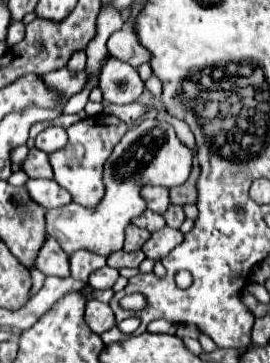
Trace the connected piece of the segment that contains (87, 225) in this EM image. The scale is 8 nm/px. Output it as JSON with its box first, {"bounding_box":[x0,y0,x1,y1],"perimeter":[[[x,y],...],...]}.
{"bounding_box":[47,119,195,255],"perimeter":[[[143,119],[139,125],[131,127],[123,139],[115,145],[111,157],[103,165],[103,185],[105,195],[99,205],[83,207],[69,203],[59,209],[47,211],[47,233],[55,237],[61,249],[71,255],[77,249],[89,249],[99,255],[109,255],[123,247],[125,229],[131,225],[133,217],[143,215],[147,209],[141,189],[147,185],[177,187],[183,185],[191,173],[195,151],[189,149],[175,133],[175,129],[157,119]]]}

